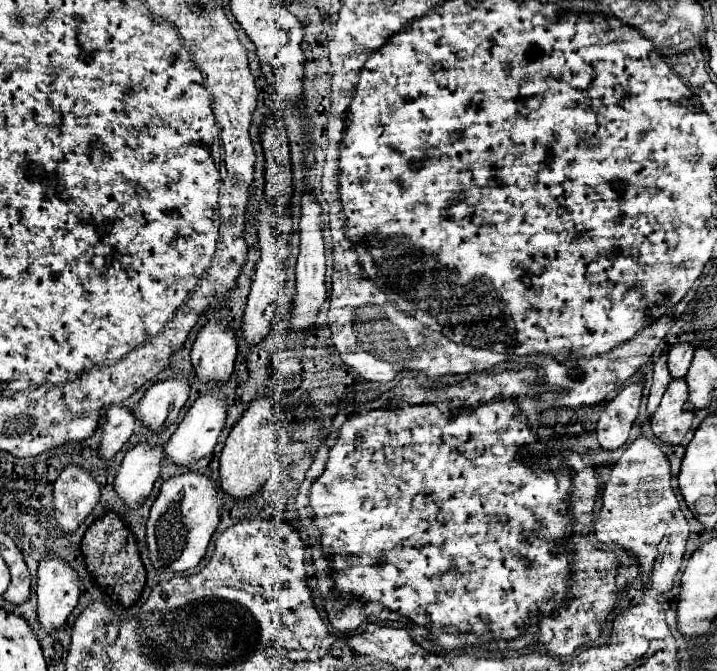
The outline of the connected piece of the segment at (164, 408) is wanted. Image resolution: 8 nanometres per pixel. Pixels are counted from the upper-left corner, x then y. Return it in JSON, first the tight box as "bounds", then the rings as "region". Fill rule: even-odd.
{"bounds":[134,372,190,432],"region":[[[180,372],[178,378],[162,380],[146,390],[140,404],[134,408],[138,422],[148,426],[154,432],[162,432],[166,426],[174,424],[182,406],[190,396],[188,372]]]}

